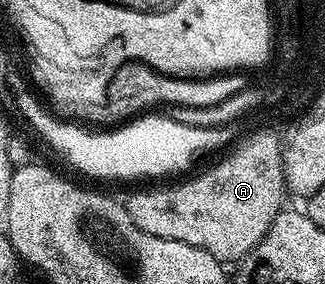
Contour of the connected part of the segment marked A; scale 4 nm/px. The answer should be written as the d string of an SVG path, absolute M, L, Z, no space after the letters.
M261 135L259 138L251 139L251 142L243 145L238 144L234 149L232 155L224 157L220 163L212 165L208 171L203 171L200 175L195 175L192 179L187 179L184 183L175 183L172 187L155 187L152 191L135 191L128 199L125 199L125 206L127 209L127 219L138 231L149 233L153 237L165 237L169 241L185 241L185 245L193 245L197 249L205 249L205 253L209 253L213 258L218 259L220 263L230 264L230 259L234 261L242 261L246 255L253 250L257 244L265 237L265 233L269 229L269 225L273 225L275 218L279 216L279 212L284 210L285 203L283 198L288 198L289 192L287 189L287 182L283 176L283 147L276 145L275 141L270 136Z

